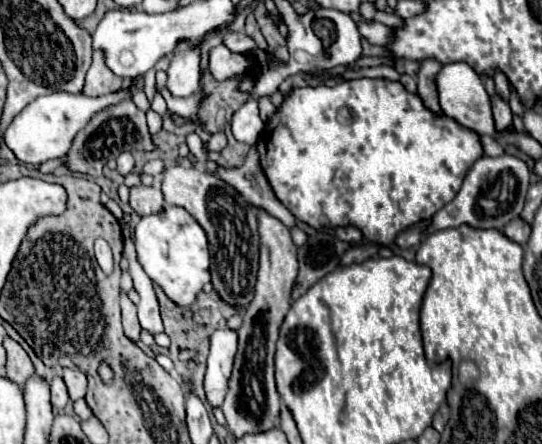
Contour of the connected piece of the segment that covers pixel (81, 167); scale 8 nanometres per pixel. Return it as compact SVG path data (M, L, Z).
M124 99L118 105L112 105L100 113L96 113L90 123L78 133L74 147L68 155L68 167L72 171L80 171L84 175L102 175L102 167L108 159L118 157L122 151L152 151L152 135L146 125L146 115L142 109L134 105L132 99Z

